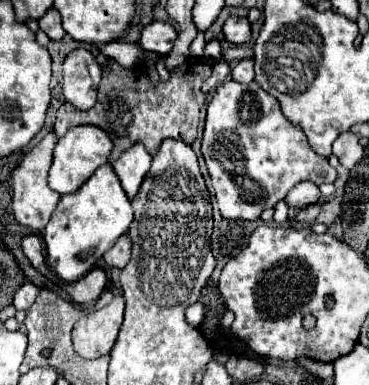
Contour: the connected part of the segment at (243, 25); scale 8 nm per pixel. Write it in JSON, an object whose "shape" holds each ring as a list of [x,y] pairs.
{"shape":[[[228,17],[224,23],[226,41],[234,45],[244,45],[250,41],[250,21],[246,17]]]}

